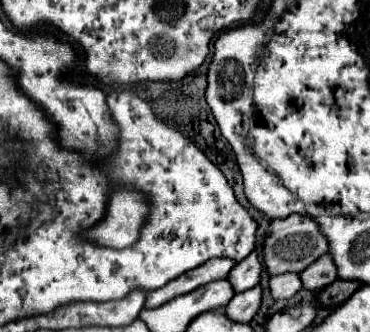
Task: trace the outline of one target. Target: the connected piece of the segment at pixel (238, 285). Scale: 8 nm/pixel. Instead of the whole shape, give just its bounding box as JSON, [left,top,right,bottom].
[227,252,261,292]

